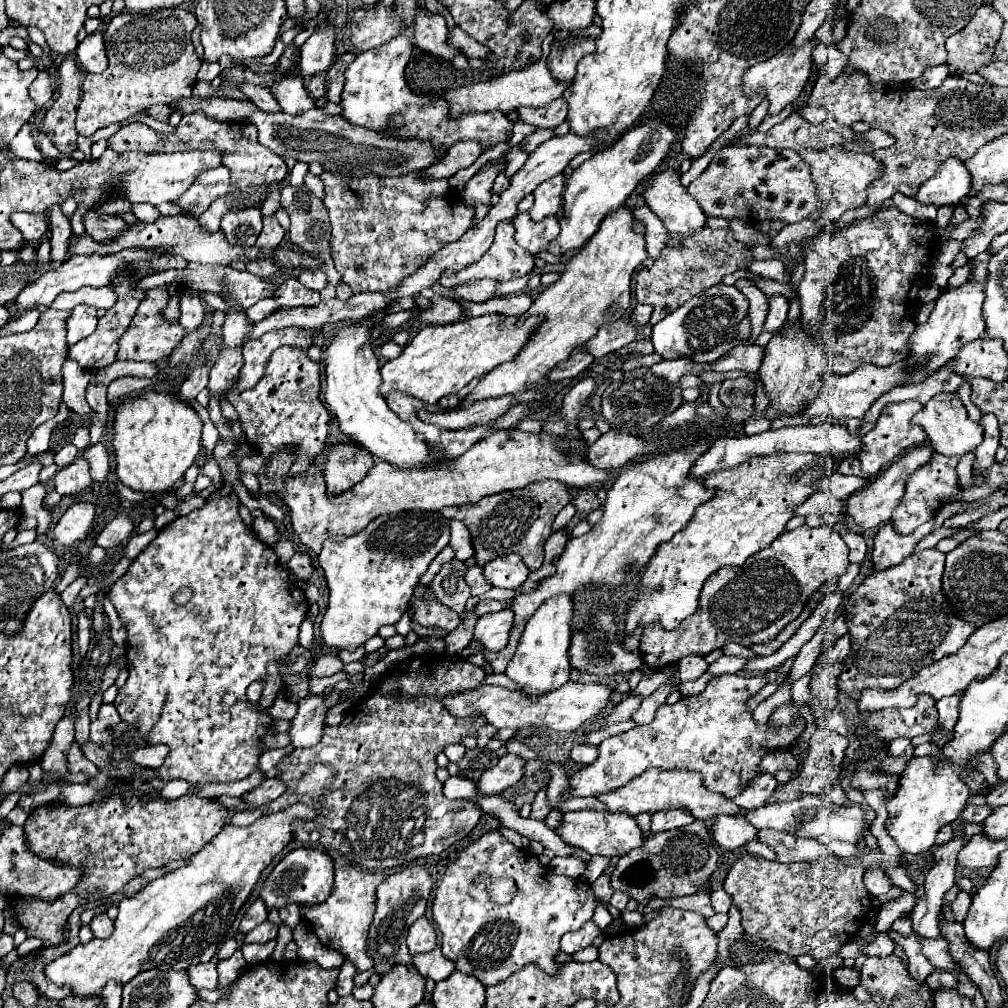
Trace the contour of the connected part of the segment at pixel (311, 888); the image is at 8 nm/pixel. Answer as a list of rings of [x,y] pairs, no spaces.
[[[298,848],[288,852],[272,870],[268,880],[264,882],[264,888],[260,892],[260,898],[266,902],[268,910],[272,906],[282,908],[290,902],[294,904],[320,904],[324,902],[332,892],[334,882],[334,860],[318,848]]]

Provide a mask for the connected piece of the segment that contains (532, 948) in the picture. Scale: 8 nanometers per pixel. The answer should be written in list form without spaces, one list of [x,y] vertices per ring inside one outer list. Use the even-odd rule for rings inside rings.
[[[496,828],[474,840],[448,866],[436,890],[436,898],[432,900],[432,916],[442,932],[442,952],[448,960],[454,962],[456,970],[476,976],[484,986],[494,986],[496,982],[506,980],[510,974],[530,962],[536,964],[540,970],[548,972],[550,976],[556,976],[556,972],[560,972],[560,964],[556,964],[556,956],[560,952],[560,938],[566,932],[578,930],[584,922],[588,922],[594,916],[598,904],[600,900],[594,896],[588,882],[578,878],[556,876],[550,868],[540,866],[538,858],[532,852],[520,850],[510,844],[502,836],[500,828]],[[500,876],[510,876],[518,886],[518,894],[506,906],[490,902],[490,896],[486,892],[486,886]]]

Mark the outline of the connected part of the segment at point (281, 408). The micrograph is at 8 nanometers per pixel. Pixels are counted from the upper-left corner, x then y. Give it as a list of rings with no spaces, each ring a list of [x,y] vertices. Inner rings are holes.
[[[284,346],[270,356],[262,380],[254,388],[244,392],[240,392],[234,384],[232,392],[228,394],[228,402],[240,414],[238,418],[246,434],[246,440],[256,452],[260,452],[264,458],[270,458],[274,452],[282,450],[284,444],[296,444],[294,448],[296,462],[292,466],[292,472],[302,472],[322,452],[326,434],[330,430],[330,414],[326,406],[320,402],[318,394],[320,394],[318,364],[304,350]]]

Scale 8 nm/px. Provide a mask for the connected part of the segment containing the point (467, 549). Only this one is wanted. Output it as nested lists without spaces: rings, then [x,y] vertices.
[[[452,520],[450,522],[450,546],[454,548],[456,552],[456,558],[458,560],[468,560],[474,556],[474,548],[472,548],[472,542],[470,542],[470,532],[468,528],[462,524],[462,522],[456,522]]]

